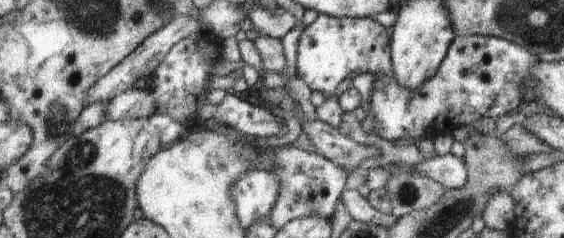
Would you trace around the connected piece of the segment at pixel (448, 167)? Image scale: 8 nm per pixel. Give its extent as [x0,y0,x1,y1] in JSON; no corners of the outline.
[411,153,467,189]

